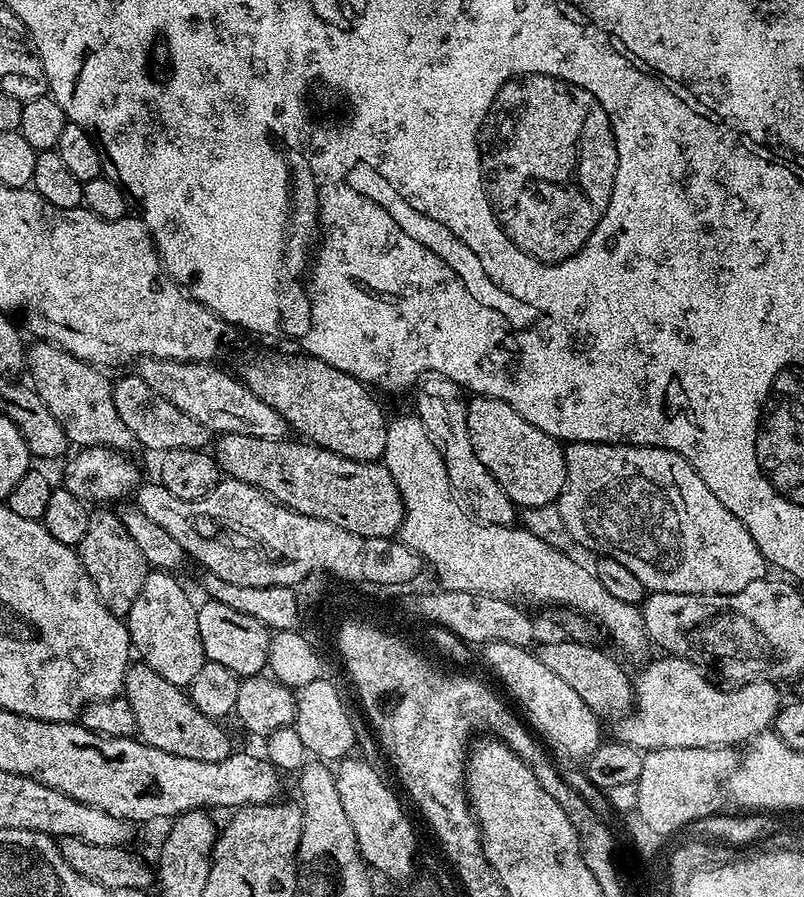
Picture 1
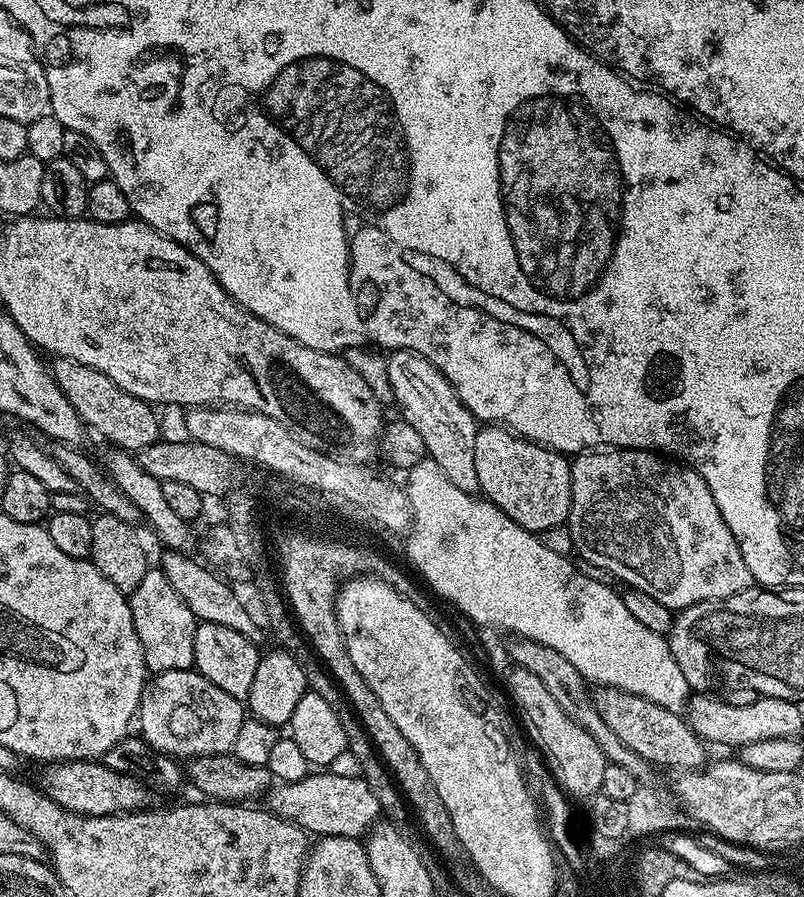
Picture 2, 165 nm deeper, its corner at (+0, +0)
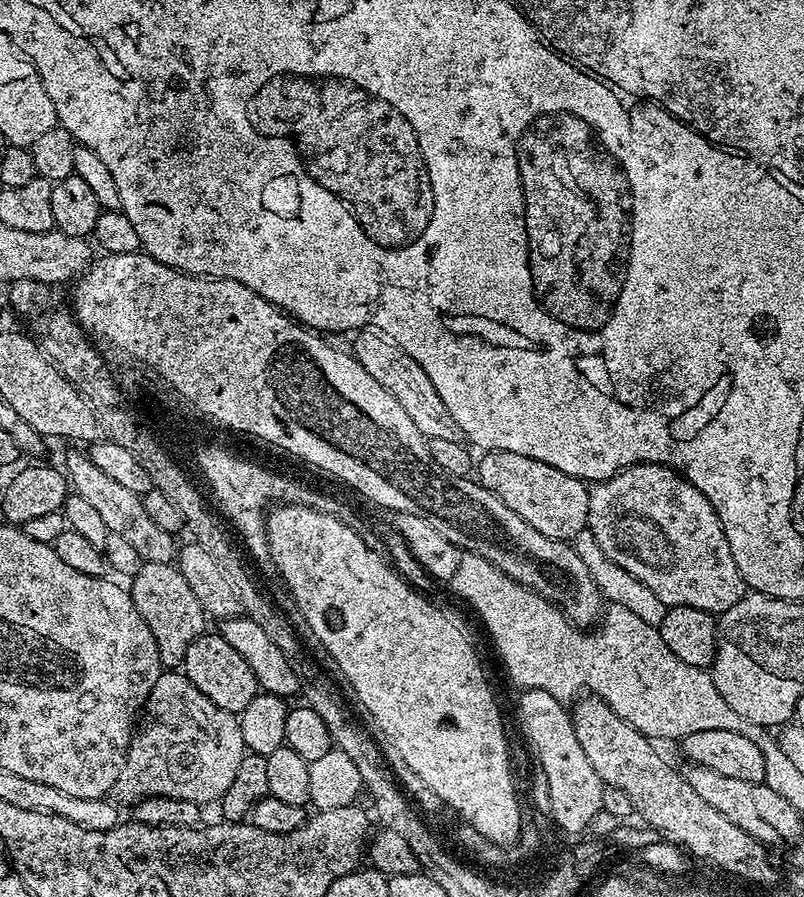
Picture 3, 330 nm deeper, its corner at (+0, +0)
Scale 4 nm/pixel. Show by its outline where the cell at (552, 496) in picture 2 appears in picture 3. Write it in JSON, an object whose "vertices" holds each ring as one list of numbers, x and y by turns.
{"vertices":[[484,452,475,465,475,475,480,475,479,487,490,490,514,510,534,530,546,534,546,538,571,542,578,533,588,527,588,490,589,485,577,476,562,474,538,458,526,454,509,452]]}

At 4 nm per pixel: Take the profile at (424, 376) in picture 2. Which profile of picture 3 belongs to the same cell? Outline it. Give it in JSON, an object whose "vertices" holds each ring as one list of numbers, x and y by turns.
{"vertices":[[365,327,355,337,354,355,358,362,362,362,362,366,366,366,366,370,370,370,374,382,382,382,382,386,386,386,386,390,390,390,390,394,398,398,402,410,410,414,410,419,414,421,414,426,418,426,420,432,431,438,464,440,458,422,454,422,450,410,446,410,446,402,438,398,438,390,434,390,434,382,426,378,426,370,422,370,422,366,418,366,418,362,414,362,414,358,410,358,406,350,396,345,390,334,386,334,380,328]]}

